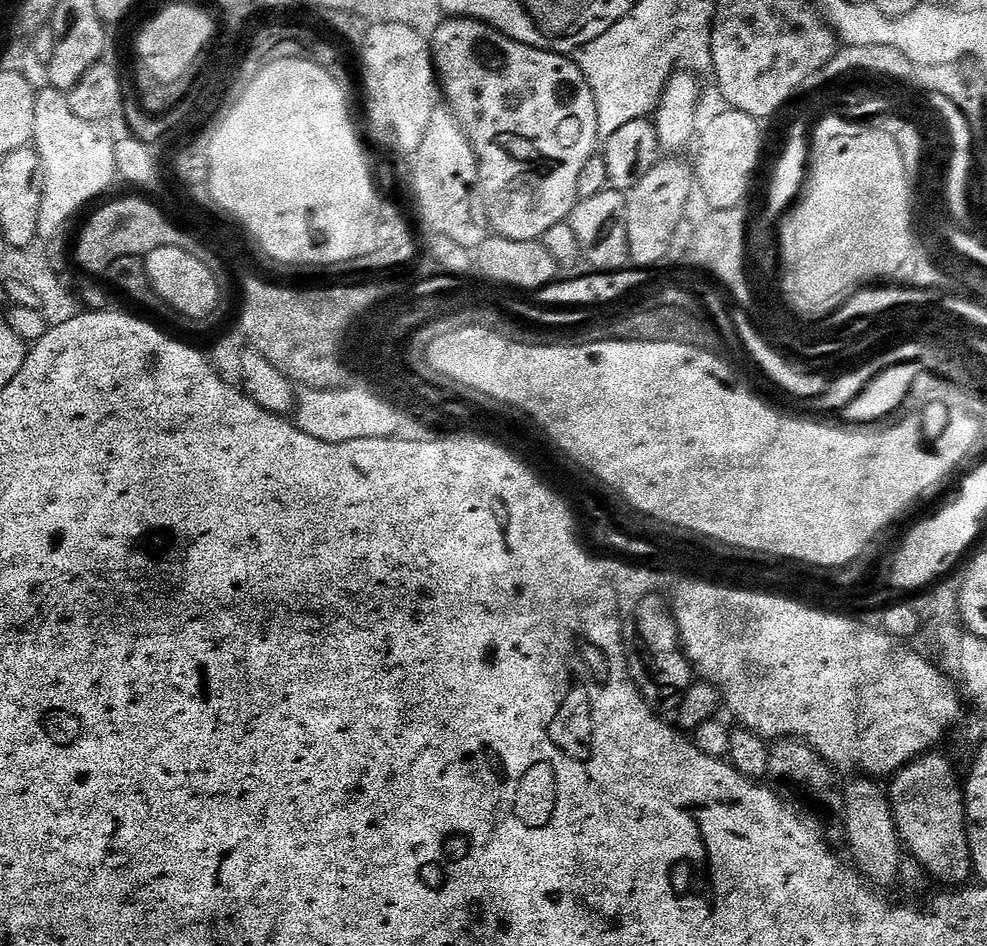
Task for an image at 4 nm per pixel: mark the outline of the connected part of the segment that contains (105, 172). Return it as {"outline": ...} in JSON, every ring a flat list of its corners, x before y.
{"outline":[[51,86,41,87,34,102,34,147,42,158,44,193,42,210,38,210,38,237,52,240,68,224,68,219,79,208,84,208,95,196,100,196,112,183,117,183,118,173,114,162,117,137,112,136,104,122,86,122,70,111,67,95]]}

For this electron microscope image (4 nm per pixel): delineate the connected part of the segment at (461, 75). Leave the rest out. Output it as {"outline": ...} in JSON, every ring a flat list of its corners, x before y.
{"outline":[[469,16,444,18,435,25,430,36,432,49,432,67,436,69,436,78,439,91,448,99,447,107,456,116,456,121,462,126,466,138,476,155,476,161,480,167,480,185,486,198,486,214,488,215,488,227,493,233,507,240,513,240,521,244,527,240,540,240,550,230,550,226,558,226,565,223,571,217,576,208,580,195,578,194,578,178,582,174,586,162,598,152,598,110,594,106,594,94,577,66,575,59,558,52,547,52,541,48,531,48,514,38,510,38,504,32,483,24,481,20,472,20]]}

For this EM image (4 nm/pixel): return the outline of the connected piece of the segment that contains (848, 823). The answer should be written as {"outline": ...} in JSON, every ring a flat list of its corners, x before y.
{"outline":[[852,778,849,780,852,781,845,788,843,785,842,788,842,804,844,800,844,836,848,839,849,850,852,851,851,863,856,871,873,885,895,885,902,857,902,841,896,829,896,819,892,813,892,801,889,793,886,791,885,785,884,788,880,785,883,783,877,782,872,778]]}

